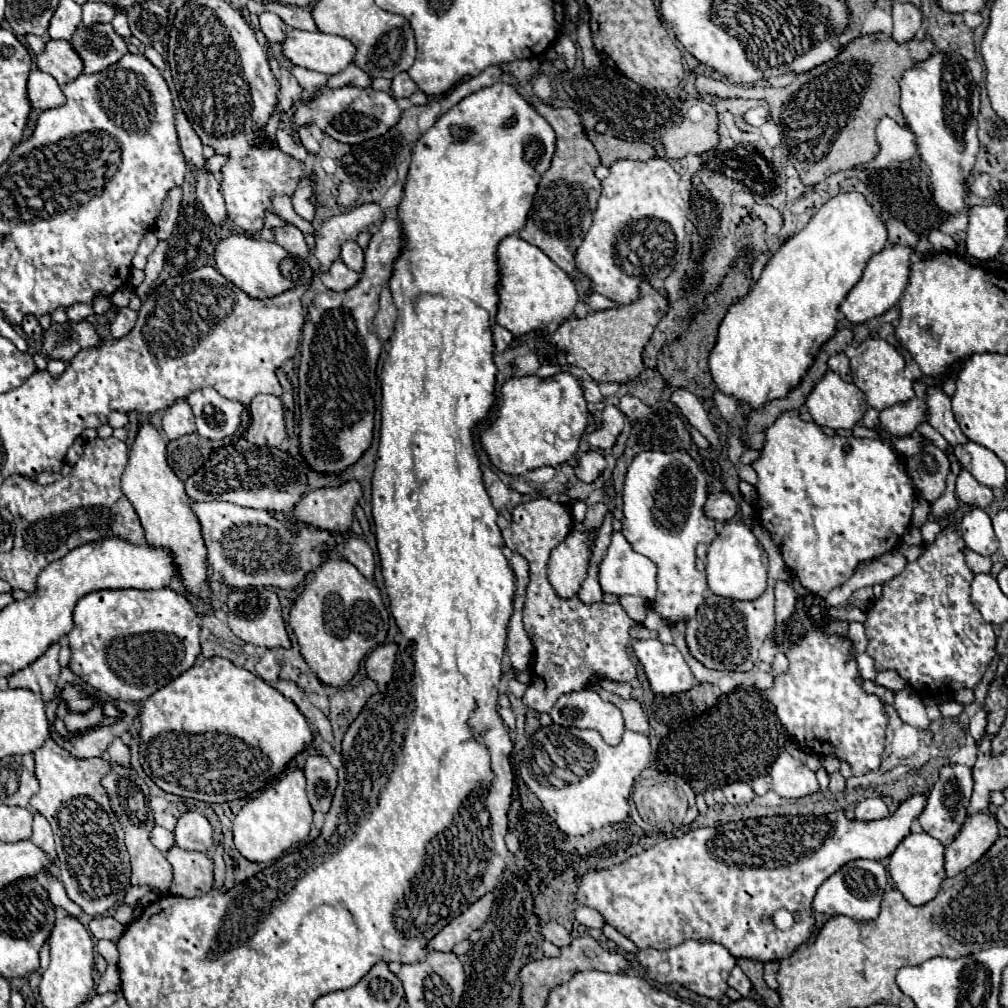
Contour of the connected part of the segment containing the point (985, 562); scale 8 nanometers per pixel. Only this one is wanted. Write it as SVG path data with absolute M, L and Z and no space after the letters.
M966 551L966 561L968 561L968 567L974 571L974 573L990 573L992 569L992 557L986 557L986 555L978 555L974 551Z

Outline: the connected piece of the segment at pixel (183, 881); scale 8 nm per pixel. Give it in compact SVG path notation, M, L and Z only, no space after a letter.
M170 847L166 859L172 865L170 893L180 897L200 897L212 889L212 861L198 851Z

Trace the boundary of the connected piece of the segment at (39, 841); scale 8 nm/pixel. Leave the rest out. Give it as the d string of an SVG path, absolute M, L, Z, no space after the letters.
M34 815L34 835L32 835L32 843L36 843L48 857L52 863L56 863L56 851L54 851L54 839L52 839L52 829L50 823L42 817L42 815Z

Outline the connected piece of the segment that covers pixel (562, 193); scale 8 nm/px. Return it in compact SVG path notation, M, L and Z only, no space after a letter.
M538 105L536 111L550 123L556 133L556 153L550 169L544 173L538 185L534 205L528 213L528 223L518 235L524 241L540 247L560 269L580 279L580 287L588 293L588 281L580 277L574 267L574 251L592 223L596 199L602 189L600 181L594 177L594 167L598 167L600 157L594 145L586 139L580 117L574 109L554 109L548 105Z

